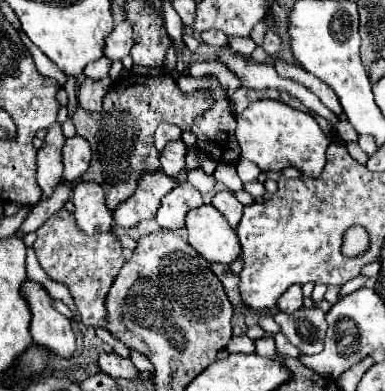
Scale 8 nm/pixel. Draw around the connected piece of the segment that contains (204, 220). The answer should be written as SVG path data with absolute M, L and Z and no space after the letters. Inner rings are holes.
M212 204L190 210L186 216L186 228L188 242L192 242L196 252L208 262L232 264L236 258L240 258L238 234Z

